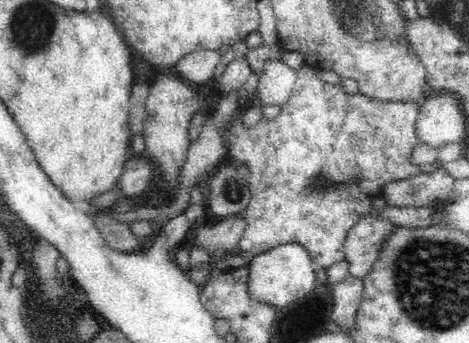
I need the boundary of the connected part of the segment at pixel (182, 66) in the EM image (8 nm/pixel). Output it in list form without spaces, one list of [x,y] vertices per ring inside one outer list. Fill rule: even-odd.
[[[198,50],[182,56],[174,64],[174,72],[184,80],[190,82],[192,86],[206,84],[208,80],[214,80],[214,70],[220,64],[222,54],[218,50]]]

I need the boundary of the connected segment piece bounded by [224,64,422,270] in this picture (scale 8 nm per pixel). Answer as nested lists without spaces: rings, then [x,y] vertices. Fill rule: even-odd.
[[[302,66],[298,70],[298,80],[296,80],[296,88],[292,90],[292,96],[290,96],[290,102],[280,110],[278,118],[274,122],[266,122],[266,120],[258,120],[256,128],[254,130],[246,130],[242,126],[242,118],[244,116],[234,116],[230,120],[230,126],[226,128],[224,132],[224,140],[228,142],[228,154],[238,158],[238,160],[244,160],[248,162],[250,166],[250,178],[248,178],[248,186],[252,190],[252,200],[250,200],[250,206],[246,208],[246,214],[244,214],[244,234],[242,234],[242,240],[238,244],[238,252],[252,252],[252,254],[264,254],[276,246],[282,246],[282,244],[300,244],[312,258],[314,266],[320,266],[324,270],[328,270],[332,264],[336,262],[342,262],[344,260],[344,248],[346,248],[346,236],[348,236],[348,230],[364,216],[368,216],[368,212],[374,212],[376,208],[370,208],[370,200],[382,196],[382,190],[386,184],[390,182],[398,182],[398,180],[408,180],[412,176],[418,176],[422,174],[420,170],[422,168],[416,168],[410,164],[410,154],[412,154],[412,148],[416,144],[416,120],[420,116],[420,108],[422,108],[422,102],[382,102],[382,100],[374,100],[370,96],[364,96],[362,92],[360,94],[348,94],[342,90],[342,86],[332,86],[332,84],[326,84],[324,80],[320,80],[318,76],[318,70],[312,68],[312,66]]]

